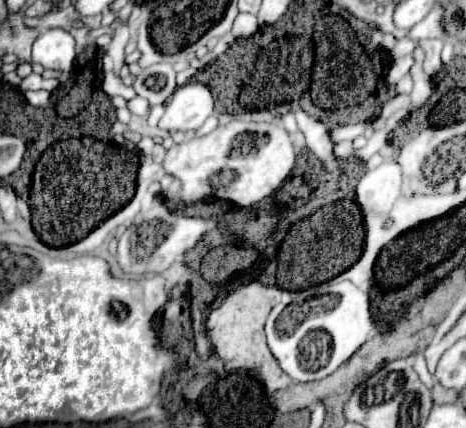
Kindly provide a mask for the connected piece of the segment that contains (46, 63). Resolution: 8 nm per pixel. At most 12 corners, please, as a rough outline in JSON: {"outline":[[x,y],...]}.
{"outline":[[49,28],[33,42],[33,62],[69,78],[75,40],[65,28]]}

